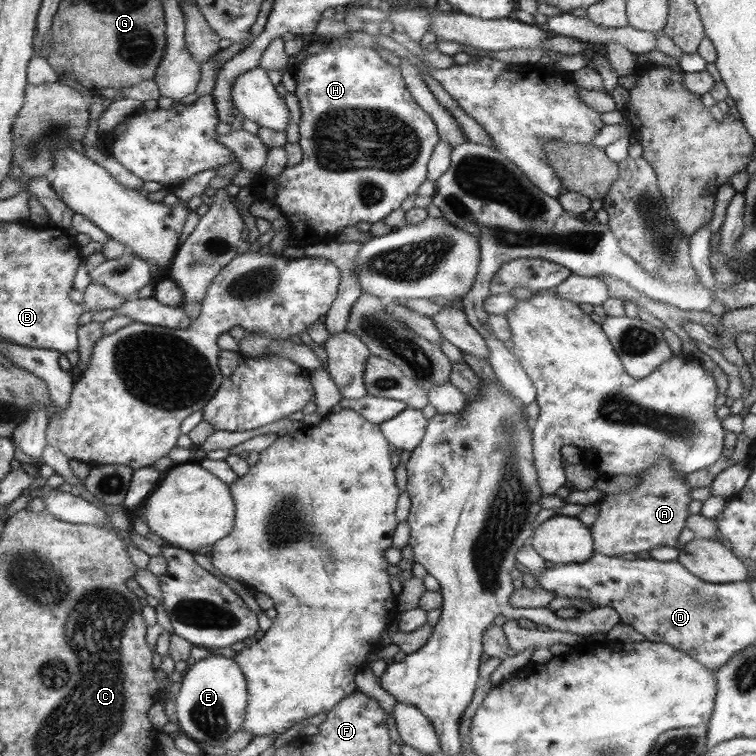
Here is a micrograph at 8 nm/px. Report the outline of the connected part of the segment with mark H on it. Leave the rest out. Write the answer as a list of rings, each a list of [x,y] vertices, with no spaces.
[[[330,45],[309,55],[293,71],[294,94],[301,114],[298,143],[302,159],[275,177],[255,174],[249,184],[257,199],[270,203],[291,224],[289,238],[298,246],[327,243],[345,226],[354,226],[357,222],[374,223],[397,210],[407,196],[415,195],[417,186],[425,180],[427,160],[439,140],[436,123],[412,97],[399,70],[383,60],[363,62],[377,60],[372,48]]]

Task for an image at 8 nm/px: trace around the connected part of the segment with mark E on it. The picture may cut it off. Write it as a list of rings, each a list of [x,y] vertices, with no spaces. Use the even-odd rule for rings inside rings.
[[[210,652],[209,655],[199,661],[195,661],[191,667],[186,668],[184,672],[181,673],[181,688],[177,691],[175,696],[175,716],[177,716],[177,724],[179,725],[179,730],[190,739],[193,739],[200,747],[203,749],[206,746],[223,746],[223,742],[229,740],[229,737],[233,733],[241,730],[241,725],[244,724],[245,720],[245,677],[240,666],[237,662],[233,661],[233,658],[225,658],[225,656],[215,656],[214,653]]]

